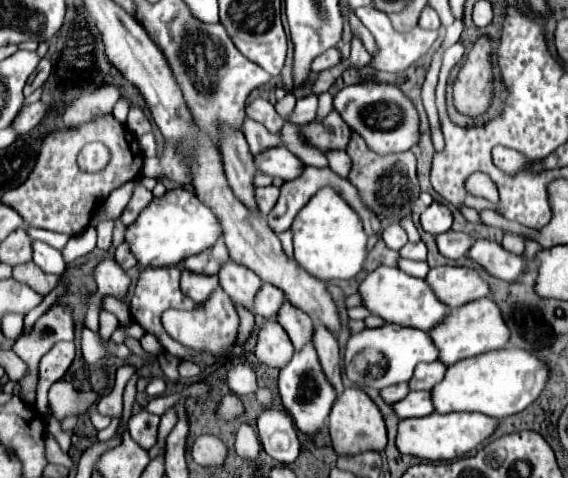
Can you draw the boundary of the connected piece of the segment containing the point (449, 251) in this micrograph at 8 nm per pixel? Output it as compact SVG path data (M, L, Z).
M447 231L435 237L439 251L447 259L459 259L467 255L467 249L473 245L473 239L467 233L457 233L457 231Z

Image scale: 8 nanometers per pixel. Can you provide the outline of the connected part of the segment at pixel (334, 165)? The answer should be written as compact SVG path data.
M335 151L335 153L327 153L325 155L327 161L329 161L329 167L341 175L341 177L347 177L347 173L351 171L351 159L345 151Z

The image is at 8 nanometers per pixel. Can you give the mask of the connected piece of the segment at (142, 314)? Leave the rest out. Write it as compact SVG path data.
M148 267L143 269L131 299L131 315L145 331L155 333L161 339L167 353L175 355L177 359L185 359L185 357L195 357L199 353L195 353L195 351L179 345L171 337L167 337L167 333L165 333L163 325L161 325L161 313L165 309L171 309L171 307L175 307L175 309L193 309L195 307L195 303L180 289L180 276L181 272L177 267Z

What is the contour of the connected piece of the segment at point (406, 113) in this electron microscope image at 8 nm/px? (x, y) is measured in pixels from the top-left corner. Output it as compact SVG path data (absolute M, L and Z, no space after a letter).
M363 81L357 85L343 87L335 99L333 107L341 113L345 123L357 131L367 145L385 155L385 153L399 153L411 149L419 141L419 115L411 99L393 83L379 83L379 81Z

